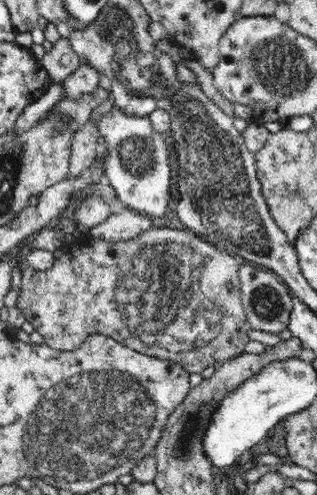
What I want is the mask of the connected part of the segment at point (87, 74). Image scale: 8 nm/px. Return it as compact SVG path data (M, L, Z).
M82 62L69 77L58 83L62 90L62 97L55 106L64 99L74 101L80 98L85 99L86 95L95 93L99 80L99 71L91 64Z

